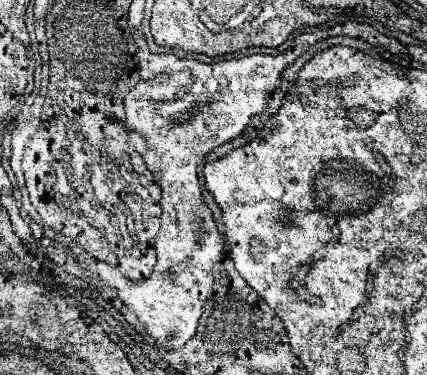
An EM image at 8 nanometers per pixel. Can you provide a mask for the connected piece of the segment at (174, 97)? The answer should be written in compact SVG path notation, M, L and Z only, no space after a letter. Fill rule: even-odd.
M339 30L305 34L299 38L303 40L301 44L295 38L293 48L283 54L255 54L215 64L179 60L173 54L151 54L145 40L139 42L141 80L125 96L127 134L129 144L135 138L139 140L135 150L143 156L137 154L137 176L145 176L145 220L159 220L159 232L155 236L153 274L147 282L131 284L121 292L121 300L133 304L135 316L145 324L153 340L163 342L169 350L179 350L195 336L203 304L213 292L213 268L223 260L223 240L209 206L203 202L197 166L205 160L209 148L241 136L249 120L267 110L267 100L279 88L287 66L313 44L337 34ZM173 234L177 236L175 240L171 238Z

